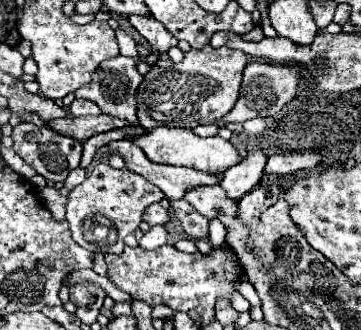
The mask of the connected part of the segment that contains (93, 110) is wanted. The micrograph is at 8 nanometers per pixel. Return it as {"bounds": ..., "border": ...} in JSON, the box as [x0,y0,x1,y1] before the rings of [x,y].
{"bounds":[68,99,102,117],"border":[[[74,99],[74,103],[68,107],[68,111],[78,117],[78,115],[100,115],[102,111],[98,109],[98,105],[86,101],[86,99]]]}

